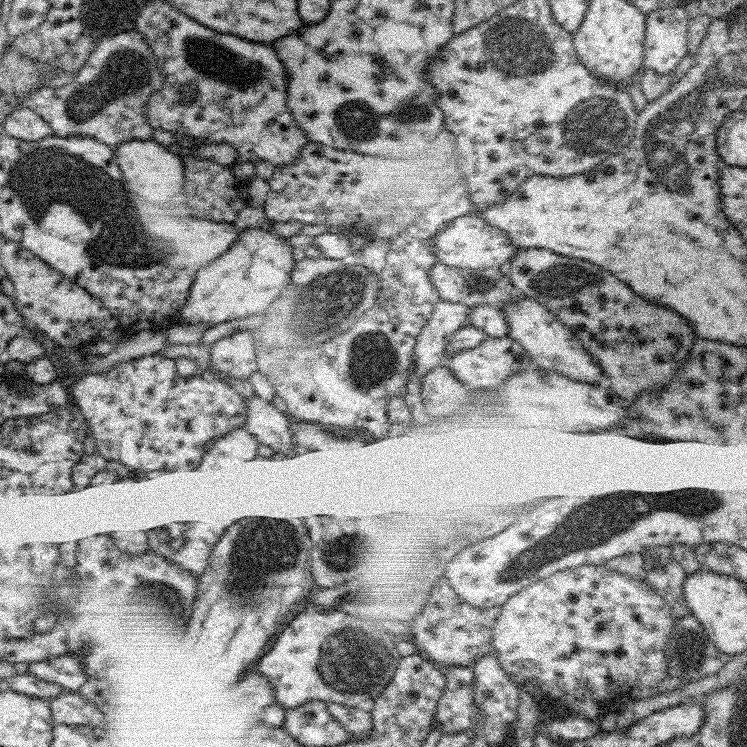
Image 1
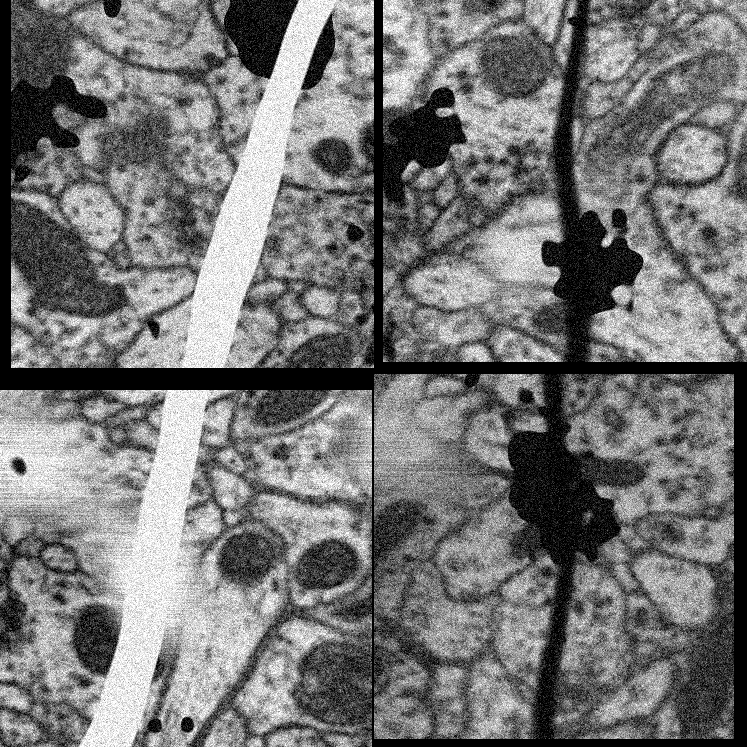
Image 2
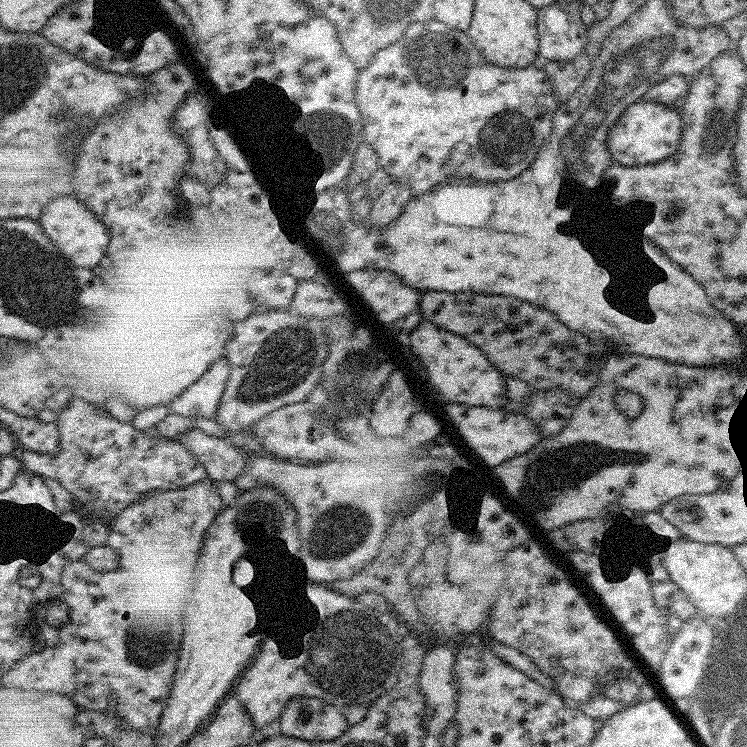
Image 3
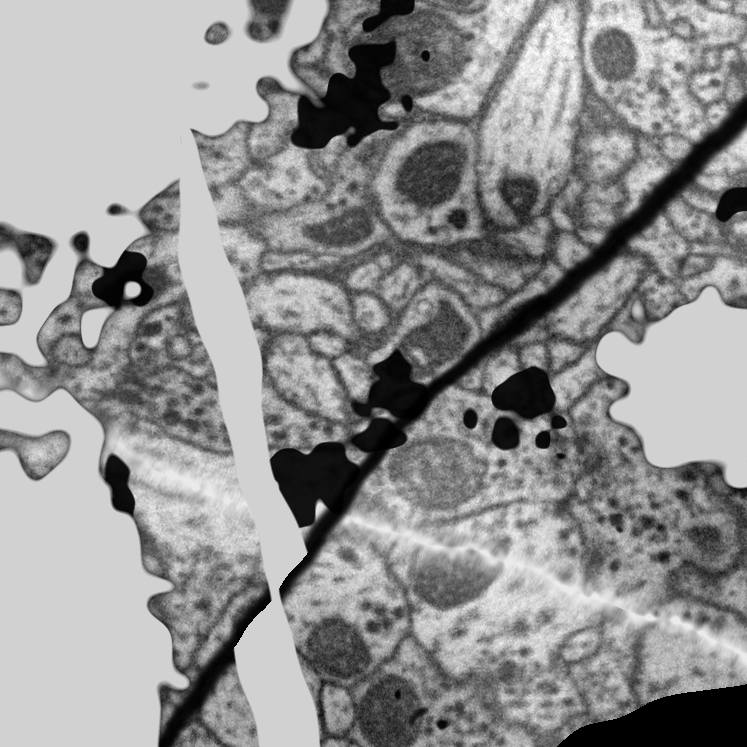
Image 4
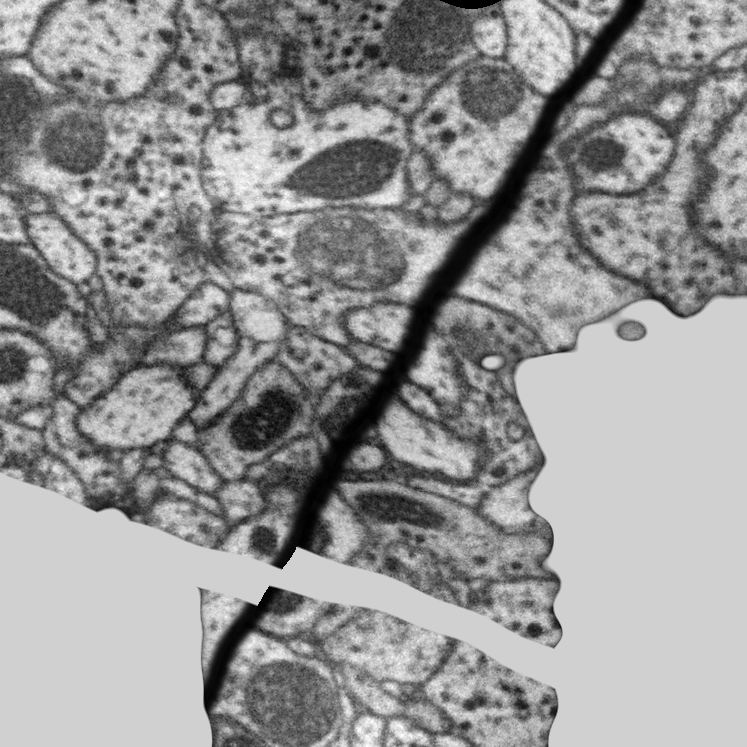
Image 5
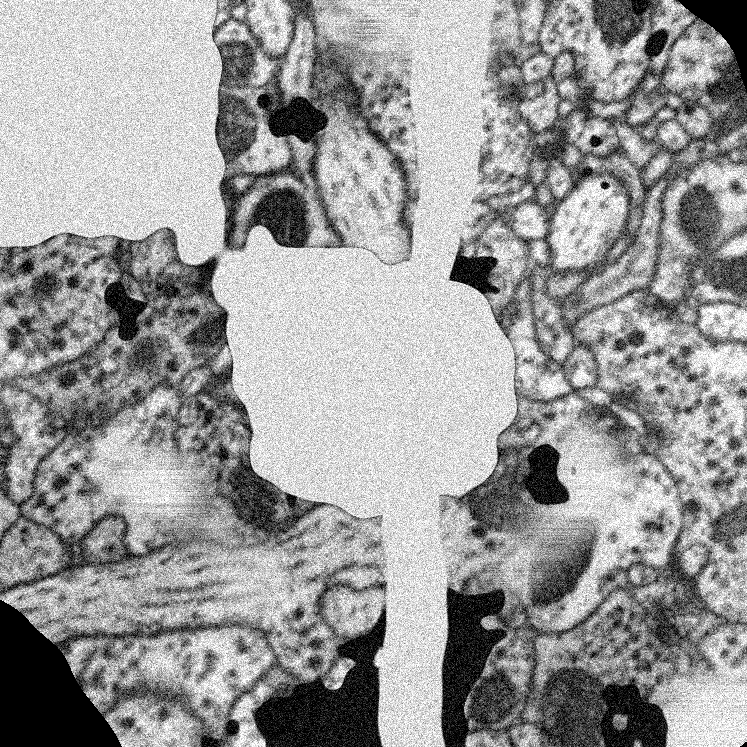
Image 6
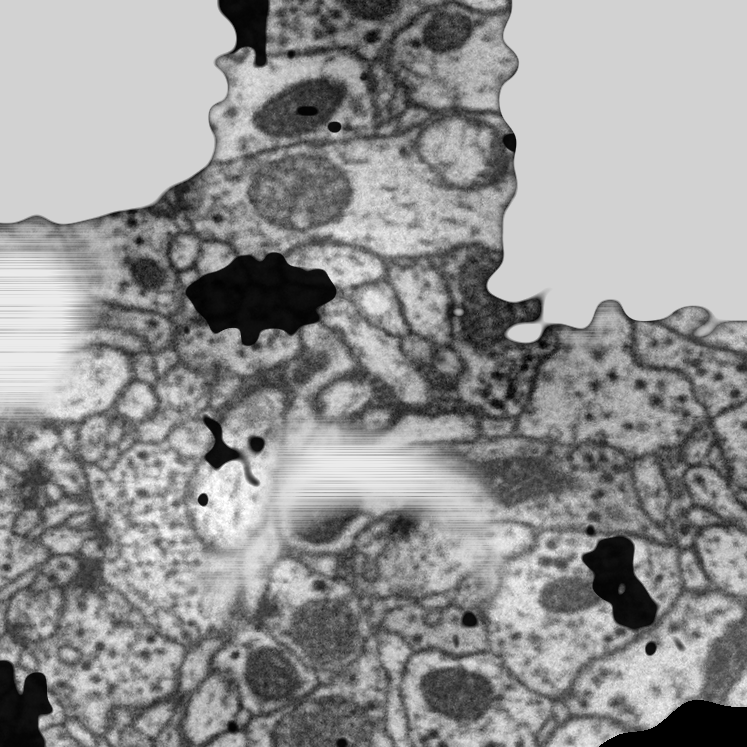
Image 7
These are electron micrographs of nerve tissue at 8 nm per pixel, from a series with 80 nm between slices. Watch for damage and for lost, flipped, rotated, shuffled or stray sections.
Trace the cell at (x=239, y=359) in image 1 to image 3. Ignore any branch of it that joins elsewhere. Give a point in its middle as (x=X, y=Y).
(x=200, y=401)

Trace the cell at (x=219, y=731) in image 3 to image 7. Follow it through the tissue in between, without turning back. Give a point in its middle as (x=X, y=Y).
(x=151, y=721)

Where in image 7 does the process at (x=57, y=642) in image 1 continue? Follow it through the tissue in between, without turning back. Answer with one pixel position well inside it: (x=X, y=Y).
(x=124, y=664)

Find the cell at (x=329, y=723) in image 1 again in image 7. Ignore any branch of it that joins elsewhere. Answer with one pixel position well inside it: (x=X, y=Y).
(x=153, y=555)

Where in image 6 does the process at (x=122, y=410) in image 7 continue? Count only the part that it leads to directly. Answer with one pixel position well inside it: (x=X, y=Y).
(x=528, y=222)

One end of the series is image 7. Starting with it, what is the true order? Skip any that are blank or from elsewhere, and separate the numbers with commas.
7, 6, 5, 4, 3, 2, 1

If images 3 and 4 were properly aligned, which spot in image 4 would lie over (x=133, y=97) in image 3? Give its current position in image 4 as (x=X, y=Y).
(x=655, y=571)

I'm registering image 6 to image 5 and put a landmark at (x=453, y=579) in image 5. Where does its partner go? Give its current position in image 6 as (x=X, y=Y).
(x=157, y=292)

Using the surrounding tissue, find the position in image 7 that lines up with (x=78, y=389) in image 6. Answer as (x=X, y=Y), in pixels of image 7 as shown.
(x=598, y=495)

